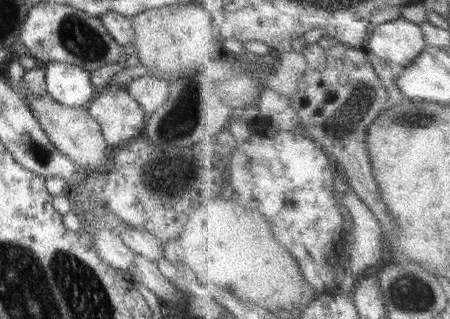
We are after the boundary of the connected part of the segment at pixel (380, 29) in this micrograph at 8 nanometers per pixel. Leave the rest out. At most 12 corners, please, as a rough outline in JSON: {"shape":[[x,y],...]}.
{"shape":[[408,17],[373,28],[366,49],[395,69],[429,46]]}

